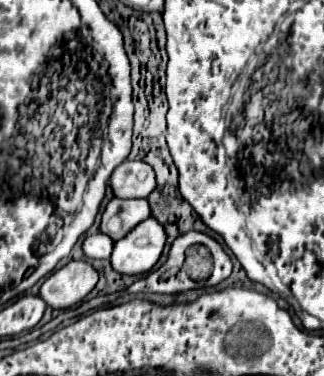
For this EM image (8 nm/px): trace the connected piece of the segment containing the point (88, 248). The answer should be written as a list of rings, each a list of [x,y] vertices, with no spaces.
[[[95,233],[83,241],[83,253],[89,259],[109,259],[113,253],[113,245],[115,243],[111,237],[107,237],[105,233]]]

